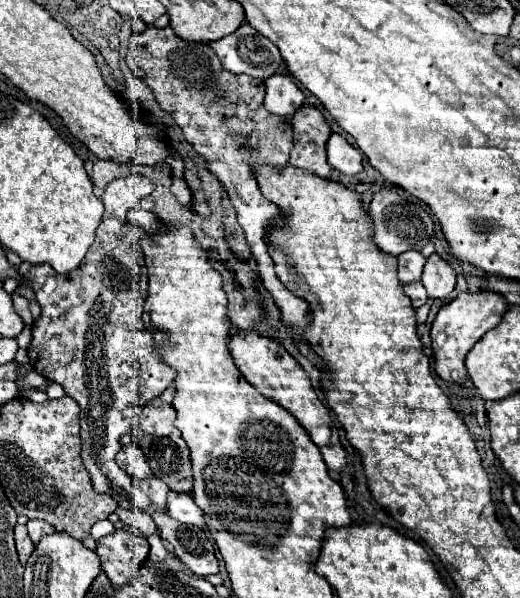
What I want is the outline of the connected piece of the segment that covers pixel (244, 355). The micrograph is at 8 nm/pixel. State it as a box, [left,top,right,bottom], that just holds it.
[228,327,346,471]

